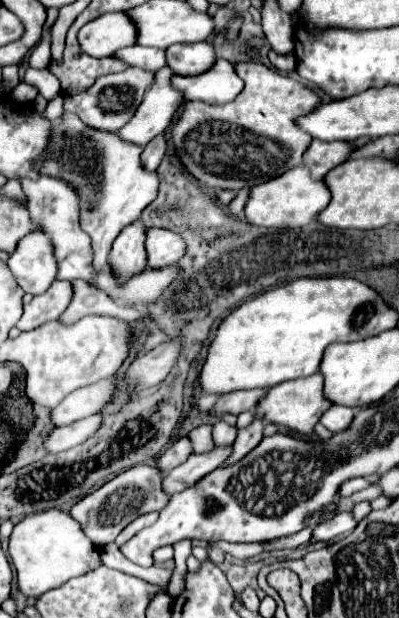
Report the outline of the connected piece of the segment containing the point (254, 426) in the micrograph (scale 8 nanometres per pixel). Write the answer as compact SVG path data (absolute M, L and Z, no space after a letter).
M253 421L247 429L239 429L239 431L237 431L237 439L235 439L235 443L233 443L233 453L231 453L219 467L225 469L225 467L241 461L241 459L243 459L251 449L255 449L255 445L263 439L263 433L261 433L261 431L263 431L261 421Z

